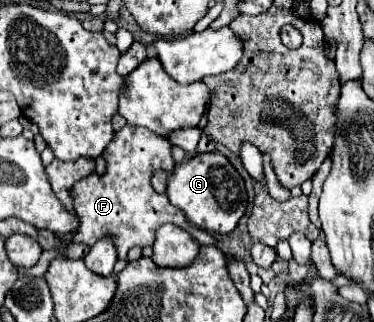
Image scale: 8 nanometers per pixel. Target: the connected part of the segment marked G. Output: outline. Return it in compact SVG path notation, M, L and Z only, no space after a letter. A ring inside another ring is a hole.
M219 152L197 154L177 164L167 184L167 196L173 206L185 212L189 222L213 234L233 232L247 208L247 194L243 188L243 180L239 172L231 166L231 162Z

